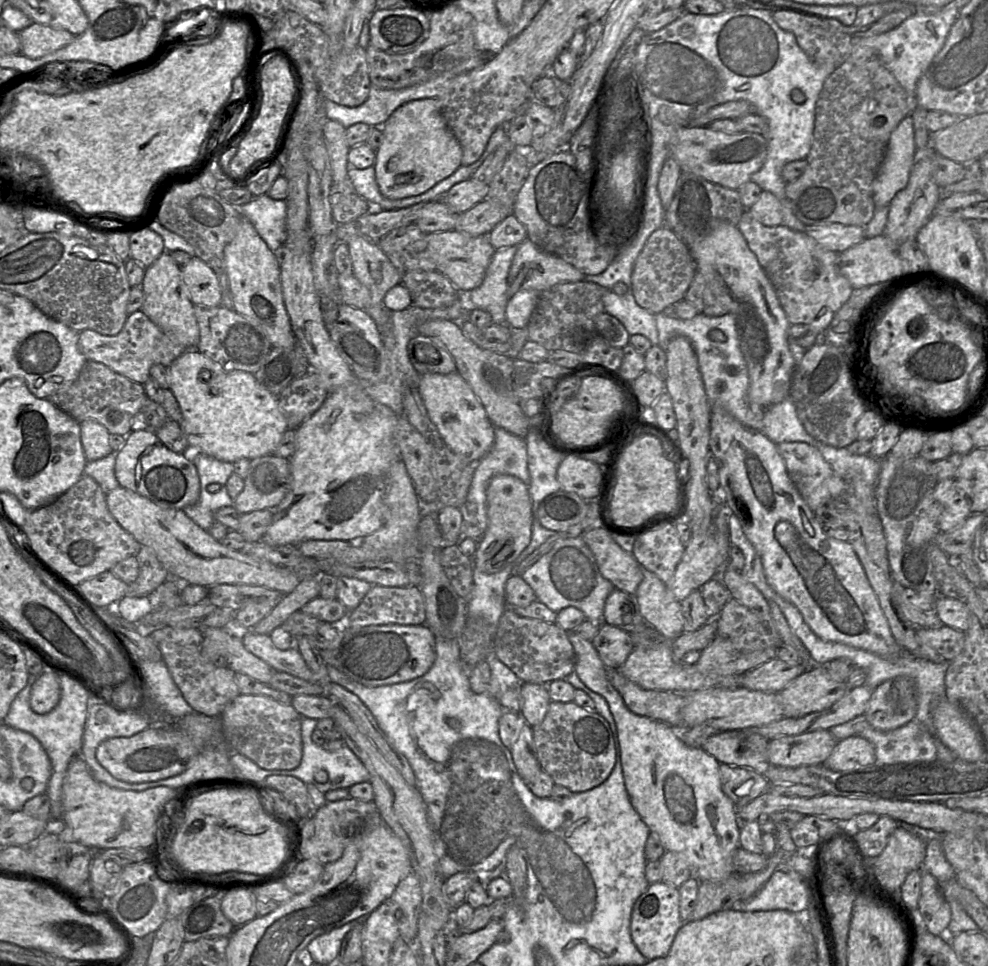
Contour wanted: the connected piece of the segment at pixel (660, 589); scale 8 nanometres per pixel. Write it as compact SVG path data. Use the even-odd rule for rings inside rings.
M641 567L643 579L639 584L635 598L637 600L640 613L646 623L652 626L663 638L673 641L683 631L683 617L679 601L675 599L673 594L667 589L666 585L652 572Z

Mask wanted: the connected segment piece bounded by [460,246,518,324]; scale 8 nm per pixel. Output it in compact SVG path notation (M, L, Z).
M509 246L496 250L482 284L470 291L460 291L470 310L487 311L495 324L506 324L507 279L517 247Z

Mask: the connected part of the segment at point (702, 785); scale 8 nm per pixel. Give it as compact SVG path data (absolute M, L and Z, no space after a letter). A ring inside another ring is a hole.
M566 631L568 632L568 638L571 642L574 652L575 652L575 670L574 672L577 674L579 679L593 692L602 696L605 701L607 702L611 714L615 720L620 748L621 748L621 764L622 764L622 771L623 771L623 778L626 787L626 791L629 795L630 802L634 809L637 811L643 822L648 826L651 832L655 832L660 840L666 851L674 851L681 853L685 856L689 866L692 869L692 878L696 878L699 881L723 881L728 879L731 876L736 874L733 865L733 856L736 850L740 847L740 821L737 815L737 809L733 801L723 792L721 786L721 778L720 778L720 763L718 760L703 750L702 748L695 748L686 745L683 740L681 739L680 732L677 731L672 726L665 724L661 721L653 720L651 718L645 716L639 716L632 713L627 706L625 705L623 698L619 694L619 692L613 687L607 677L607 668L605 667L604 663L602 662L598 652L592 645L591 641L588 641L578 634L574 633L573 631Z

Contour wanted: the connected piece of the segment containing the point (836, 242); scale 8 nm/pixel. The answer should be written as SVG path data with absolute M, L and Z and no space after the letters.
M840 223L808 225L805 233L822 247L836 253L847 250L866 238L864 227Z

